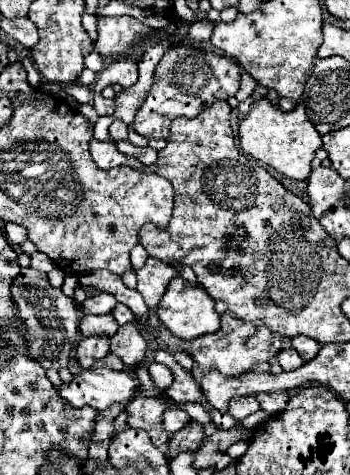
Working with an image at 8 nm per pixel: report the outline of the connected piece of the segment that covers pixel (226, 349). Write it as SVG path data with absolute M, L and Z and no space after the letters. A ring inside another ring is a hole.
M224 313L222 315L222 325L216 333L210 333L210 335L202 335L198 339L192 339L192 341L186 341L186 339L178 339L174 337L170 331L166 331L162 327L160 331L160 337L162 341L166 343L166 347L170 351L186 351L194 357L194 361L202 367L202 369L218 369L222 375L244 375L248 371L252 371L254 365L266 361L266 359L272 359L278 355L278 351L282 349L282 337L276 335L276 333L270 333L270 329L262 323L244 323L240 319L236 319L234 315L230 313Z

